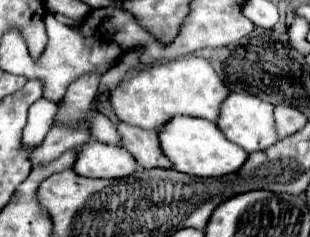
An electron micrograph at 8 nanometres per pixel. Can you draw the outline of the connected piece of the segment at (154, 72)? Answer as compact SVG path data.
M183 57L177 61L161 61L133 73L111 91L111 103L117 117L141 129L161 131L175 115L201 117L207 121L219 119L221 103L231 95L231 89L213 71L211 63L201 57Z

